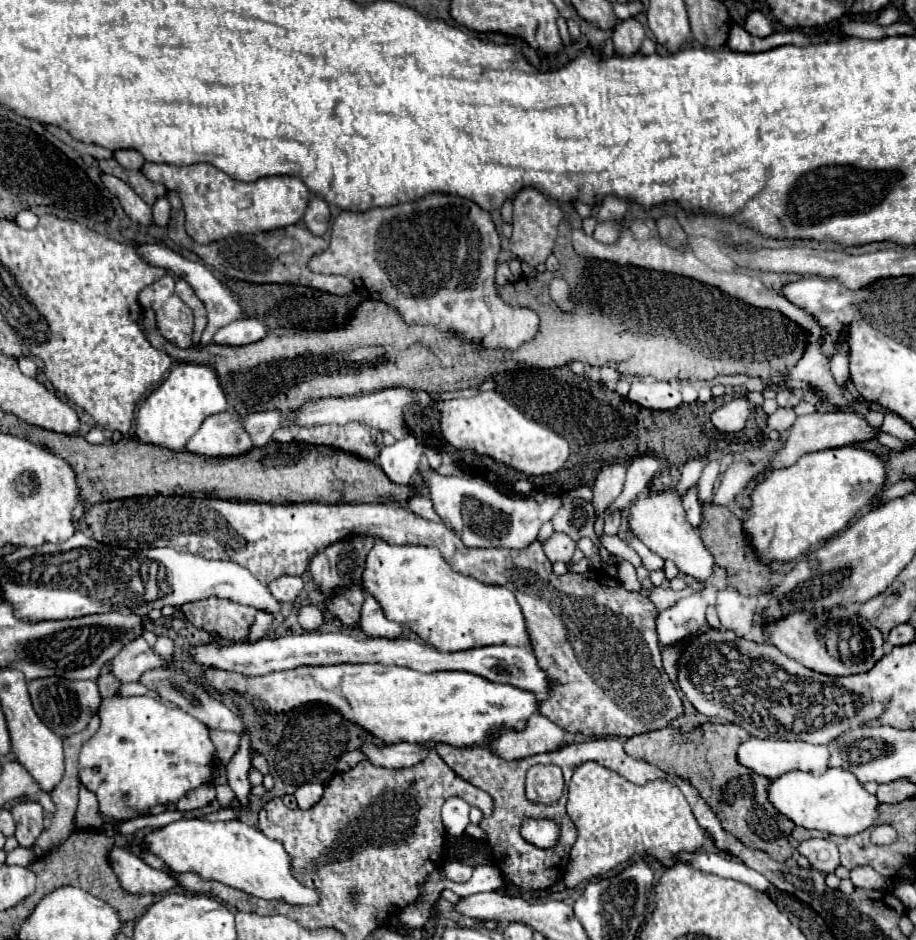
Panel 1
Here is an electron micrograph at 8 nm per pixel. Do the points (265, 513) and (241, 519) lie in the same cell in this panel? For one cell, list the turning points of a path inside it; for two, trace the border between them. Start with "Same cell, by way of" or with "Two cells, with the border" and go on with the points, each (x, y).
Same cell, by way of (267, 525)

